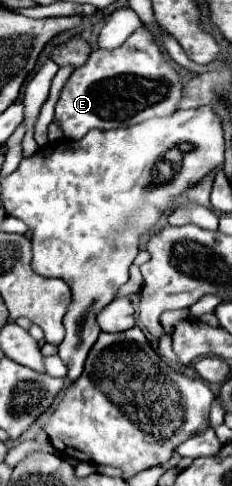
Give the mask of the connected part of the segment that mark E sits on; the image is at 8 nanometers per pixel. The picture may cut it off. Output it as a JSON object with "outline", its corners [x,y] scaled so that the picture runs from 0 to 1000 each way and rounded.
{"outline":[[[595,58],[534,95],[500,103],[405,103],[379,128],[319,144],[259,189],[241,247],[284,284],[345,288],[397,263],[474,267],[578,259],[595,251],[733,239],[767,226],[784,202],[776,148],[707,115],[638,58]]]}

